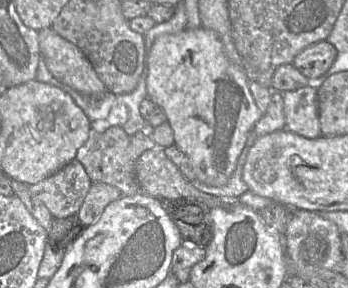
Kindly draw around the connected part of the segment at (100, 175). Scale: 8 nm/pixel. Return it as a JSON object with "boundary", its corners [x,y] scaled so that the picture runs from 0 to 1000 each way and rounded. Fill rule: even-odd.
{"boundary":[[[348,438],[313,441],[293,462],[259,444],[250,490],[224,517],[218,552],[244,580],[264,632],[296,632],[342,656],[351,681],[408,670],[391,625],[388,563],[374,552],[371,483]]]}

